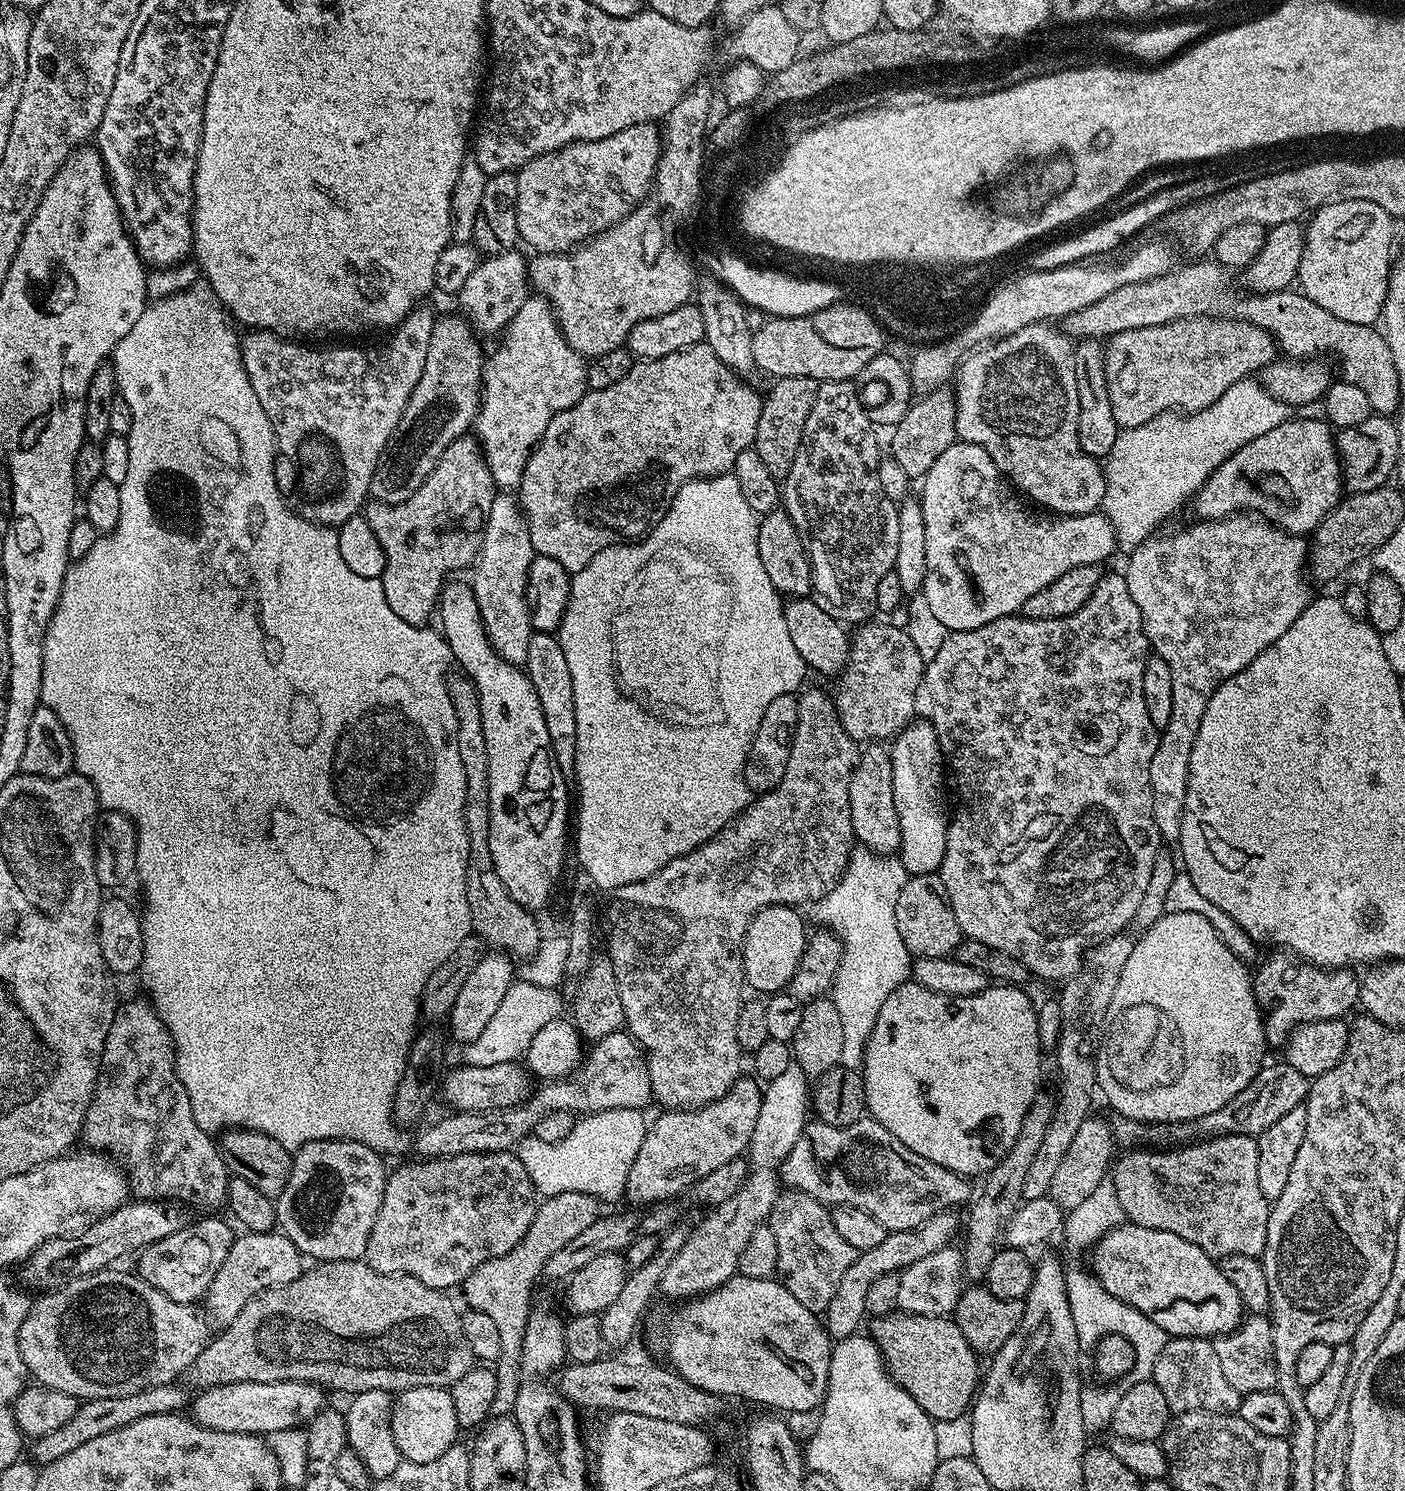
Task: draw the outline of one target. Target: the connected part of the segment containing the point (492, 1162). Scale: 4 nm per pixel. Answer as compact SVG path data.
M515 1151L475 1152L461 1156L434 1156L424 1159L416 1158L413 1161L413 1164L404 1164L401 1168L394 1169L393 1172L391 1169L384 1181L382 1206L378 1206L378 1218L374 1218L374 1230L370 1230L370 1242L366 1242L366 1250L363 1255L363 1259L374 1270L391 1276L413 1276L418 1278L418 1282L426 1282L426 1286L431 1288L452 1290L455 1284L456 1287L463 1285L464 1279L475 1268L482 1266L482 1262L486 1262L490 1258L498 1258L502 1254L514 1250L514 1246L518 1246L518 1242L522 1242L526 1230L530 1230L530 1226L536 1217L538 1193L535 1186L532 1185L530 1174L526 1174L526 1166L522 1166L520 1157Z

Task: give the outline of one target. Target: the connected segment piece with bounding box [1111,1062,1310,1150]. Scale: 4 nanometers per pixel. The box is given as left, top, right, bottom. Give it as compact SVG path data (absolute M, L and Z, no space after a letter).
M1286 1062L1280 1064L1265 1063L1260 1069L1260 1073L1252 1079L1250 1086L1242 1090L1242 1094L1234 1094L1222 1110L1213 1110L1211 1114L1202 1114L1202 1118L1197 1120L1187 1120L1181 1124L1157 1124L1149 1127L1142 1120L1127 1120L1124 1116L1116 1116L1111 1121L1112 1139L1117 1145L1121 1144L1121 1149L1132 1150L1143 1140L1168 1140L1172 1142L1192 1142L1197 1138L1207 1138L1210 1136L1250 1136L1258 1138L1278 1118L1283 1118L1285 1114L1290 1114L1290 1110L1301 1107L1308 1099L1309 1077L1298 1074L1294 1066Z

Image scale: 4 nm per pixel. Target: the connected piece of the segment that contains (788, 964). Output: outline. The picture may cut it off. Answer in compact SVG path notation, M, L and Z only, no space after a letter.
M786 904L766 906L754 914L746 930L744 948L740 951L744 963L744 983L756 994L775 994L787 989L800 969L800 959L808 944L809 933L804 932L804 920L795 907Z

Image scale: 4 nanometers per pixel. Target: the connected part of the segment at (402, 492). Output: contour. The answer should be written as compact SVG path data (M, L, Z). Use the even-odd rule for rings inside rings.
M441 315L434 326L434 334L430 334L430 347L426 350L426 367L422 370L422 378L418 386L414 386L414 394L410 394L410 402L406 402L406 410L402 410L396 433L392 435L392 441L385 446L374 470L370 489L373 500L381 500L387 504L406 502L406 498L414 494L414 490L418 490L422 482L426 482L430 470L434 470L438 458L442 458L442 450L446 450L450 442L465 435L475 425L476 416L480 413L486 352L480 349L480 344L476 341L477 335L467 319L463 315L455 315Z

